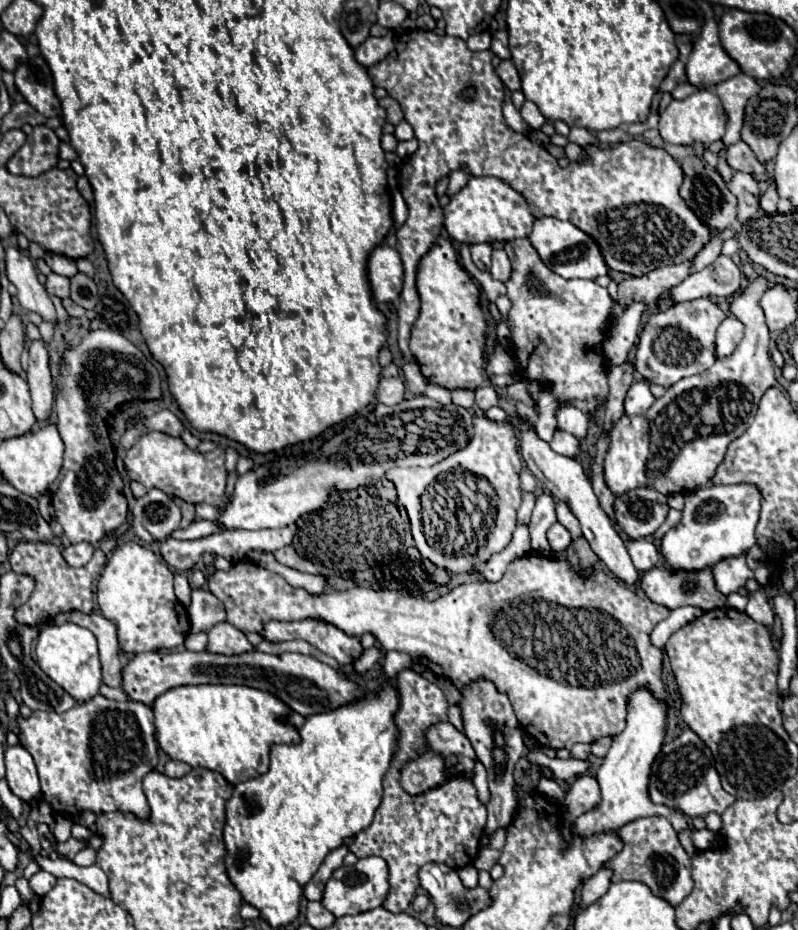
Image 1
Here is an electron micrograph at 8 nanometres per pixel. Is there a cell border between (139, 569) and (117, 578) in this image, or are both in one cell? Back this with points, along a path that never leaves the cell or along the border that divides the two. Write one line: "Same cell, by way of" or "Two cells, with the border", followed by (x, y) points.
Same cell, by way of (128, 576)

